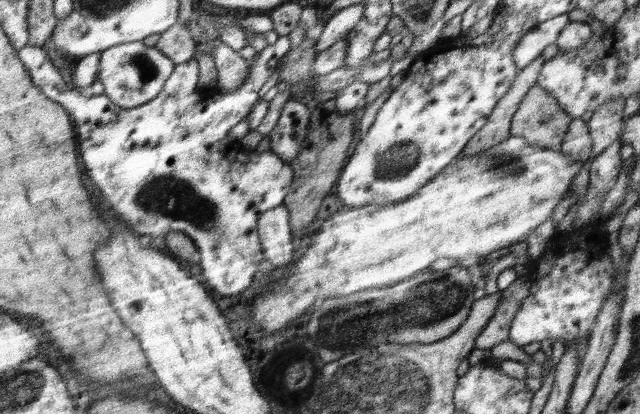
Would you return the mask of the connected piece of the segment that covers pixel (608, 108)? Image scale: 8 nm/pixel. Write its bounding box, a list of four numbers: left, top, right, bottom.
[588,99,624,158]

